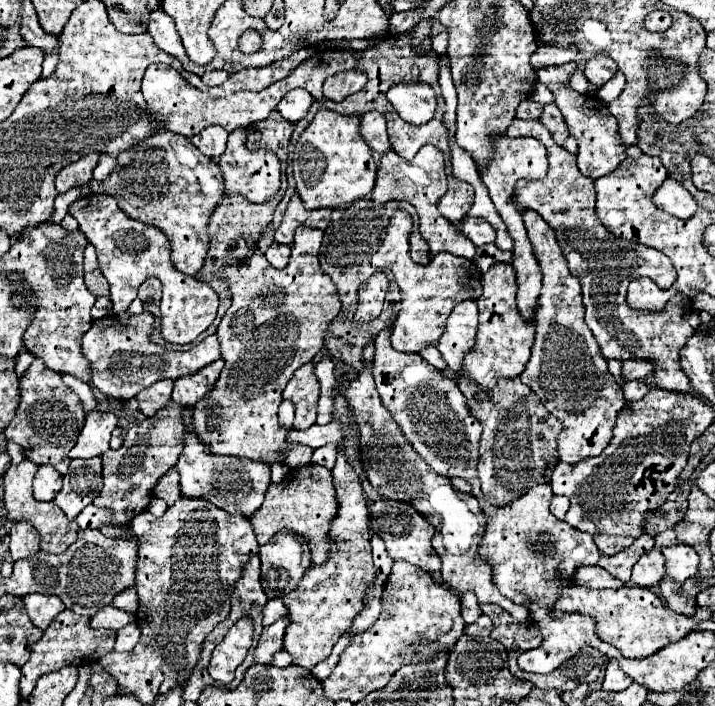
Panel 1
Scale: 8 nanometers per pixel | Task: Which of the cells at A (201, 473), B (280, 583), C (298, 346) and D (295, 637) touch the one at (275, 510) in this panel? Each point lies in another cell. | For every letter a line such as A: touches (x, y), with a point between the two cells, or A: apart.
A: touches (262, 502)
B: touches (297, 534)
C: touches (300, 466)
D: touches (332, 522)

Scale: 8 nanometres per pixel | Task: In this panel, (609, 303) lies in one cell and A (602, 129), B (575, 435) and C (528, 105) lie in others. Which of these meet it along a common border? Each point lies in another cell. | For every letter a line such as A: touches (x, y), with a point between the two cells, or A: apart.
A: touches (579, 169)
B: touches (573, 276)
C: touches (525, 119)

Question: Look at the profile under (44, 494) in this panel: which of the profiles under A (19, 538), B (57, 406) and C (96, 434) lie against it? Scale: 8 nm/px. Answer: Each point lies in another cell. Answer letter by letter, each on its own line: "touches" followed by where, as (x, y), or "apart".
A: apart
B: touches (53, 466)
C: apart

